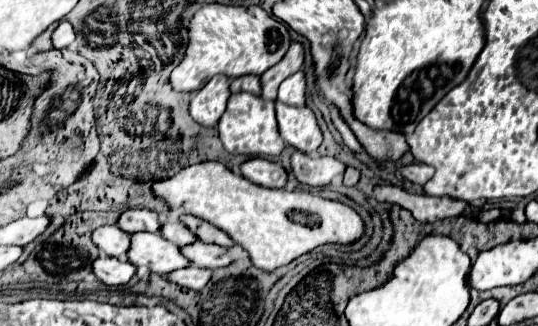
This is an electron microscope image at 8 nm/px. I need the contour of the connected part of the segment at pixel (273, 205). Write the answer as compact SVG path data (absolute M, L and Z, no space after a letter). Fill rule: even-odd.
M213 161L185 167L175 177L157 181L153 191L159 199L167 201L171 209L181 207L185 213L201 217L225 231L251 255L253 265L263 271L289 265L319 245L355 243L365 233L363 219L349 205L323 199L309 191L289 193L285 189L259 187L249 183L243 175L231 173L223 163Z

